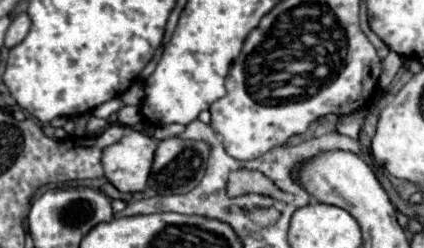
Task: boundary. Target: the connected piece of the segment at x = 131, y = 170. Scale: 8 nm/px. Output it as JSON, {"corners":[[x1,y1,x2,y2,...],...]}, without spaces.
{"corners":[[131,131,121,141,105,147,101,155,105,177,119,191,143,191,147,187,147,177,151,171,157,143,159,141,149,135]]}

